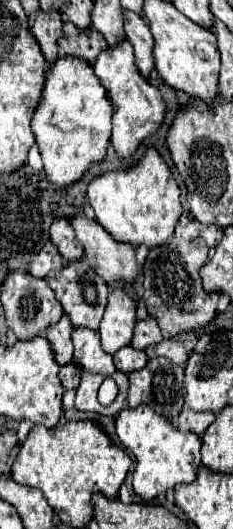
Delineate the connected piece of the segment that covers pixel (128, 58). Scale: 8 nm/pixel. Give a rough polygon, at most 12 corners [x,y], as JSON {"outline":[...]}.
{"outline":[[127,40],[93,68],[113,104],[113,142],[131,156],[163,122],[161,94]]}

